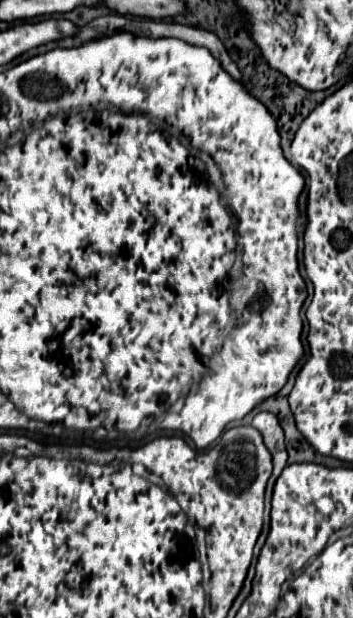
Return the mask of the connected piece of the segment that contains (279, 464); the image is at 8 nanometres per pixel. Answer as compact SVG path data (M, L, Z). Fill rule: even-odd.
M261 411L255 415L251 425L257 431L261 431L265 445L273 455L273 475L271 477L279 477L287 465L287 449L285 449L285 439L283 439L283 429L279 425L279 419L269 411Z

